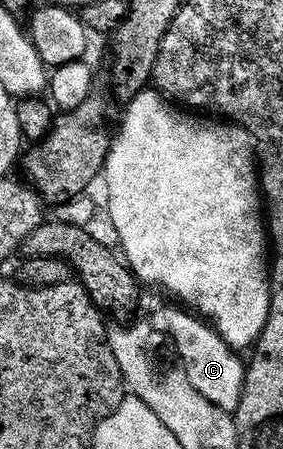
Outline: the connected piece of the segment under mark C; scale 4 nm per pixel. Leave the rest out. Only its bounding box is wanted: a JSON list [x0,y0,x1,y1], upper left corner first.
[152,305,246,412]

